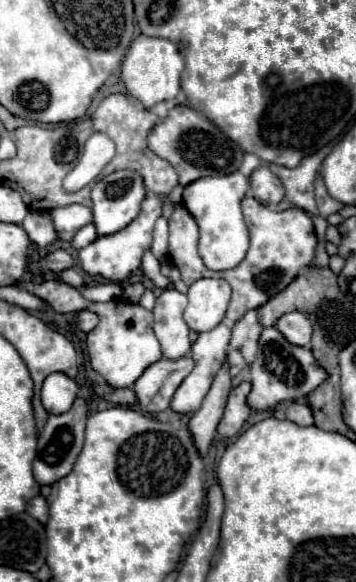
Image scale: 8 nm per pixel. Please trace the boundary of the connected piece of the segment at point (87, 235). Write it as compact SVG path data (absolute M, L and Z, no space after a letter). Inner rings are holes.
M88 224L88 226L84 226L84 228L80 228L80 230L76 232L76 236L72 238L72 248L86 246L86 244L94 242L96 238L98 238L98 234L96 234L96 226L94 226L94 224Z

